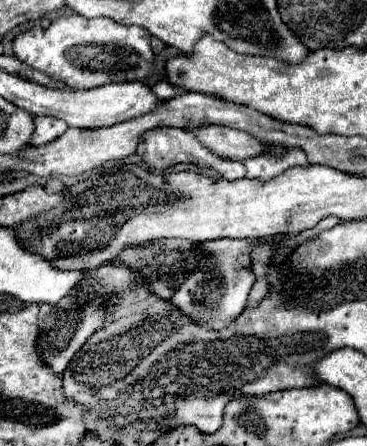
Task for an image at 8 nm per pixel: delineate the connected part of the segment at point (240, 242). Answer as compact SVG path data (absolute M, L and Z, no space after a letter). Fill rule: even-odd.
M217 239L201 243L201 249L209 255L209 261L205 261L205 265L195 275L191 275L179 291L175 291L171 301L177 305L177 311L205 329L219 331L229 327L229 323L233 323L245 309L247 295L255 283L249 261L251 245L251 239Z

